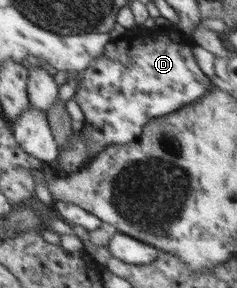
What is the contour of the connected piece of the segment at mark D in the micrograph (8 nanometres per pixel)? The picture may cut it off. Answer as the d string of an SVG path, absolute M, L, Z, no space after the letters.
M173 24L156 27L153 30L126 32L123 37L106 44L103 54L99 54L82 71L83 81L78 84L75 99L84 114L81 134L91 141L92 154L103 153L105 147L125 144L141 136L143 125L153 117L167 116L205 95L213 82L198 66L195 60L196 42L187 34L181 34Z

